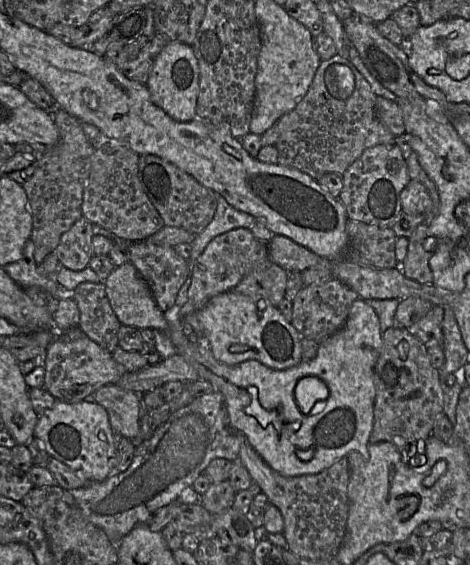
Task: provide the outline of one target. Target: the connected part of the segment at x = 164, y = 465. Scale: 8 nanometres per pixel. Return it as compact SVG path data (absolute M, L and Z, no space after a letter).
M215 390L196 397L188 405L173 411L148 440L136 445L133 460L127 470L114 473L103 482L88 483L86 486L68 491L75 498L81 514L104 531L112 544L118 546L125 535L137 525L145 524L157 510L183 500L192 490L196 478L204 472L212 460L224 458L235 461L239 458L242 437L230 428L224 397L221 392Z

